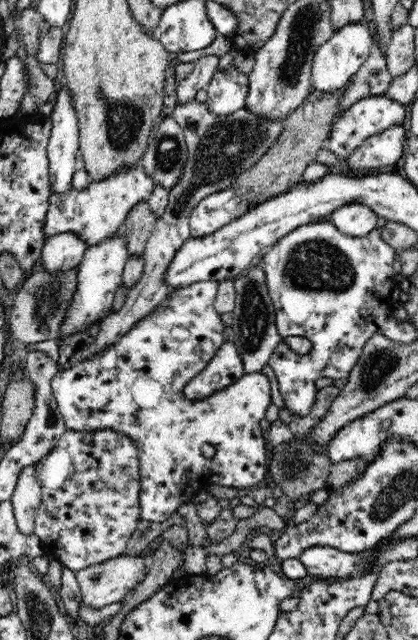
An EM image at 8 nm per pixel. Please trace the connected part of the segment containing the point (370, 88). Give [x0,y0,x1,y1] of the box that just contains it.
[337,33,394,116]

